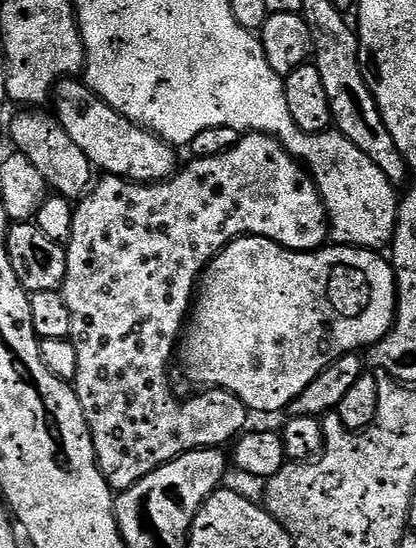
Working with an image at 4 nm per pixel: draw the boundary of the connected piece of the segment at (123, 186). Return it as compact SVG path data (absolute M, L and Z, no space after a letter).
M255 133L241 134L238 145L218 157L205 159L193 158L179 168L171 179L162 183L131 183L128 179L120 179L117 175L104 175L95 180L94 186L75 204L72 212L72 232L66 244L68 264L66 265L66 281L62 294L66 301L66 309L70 309L72 318L71 340L78 353L78 373L74 380L74 390L78 401L82 405L82 413L86 417L88 432L92 435L92 444L96 450L96 463L100 472L113 492L128 491L142 477L146 477L154 469L166 465L172 459L177 459L182 453L196 451L200 447L223 448L224 443L231 444L249 426L250 412L244 403L234 393L219 389L204 389L199 393L192 393L189 399L180 400L172 392L172 379L168 376L168 366L173 366L174 356L178 351L178 344L182 339L182 332L186 327L186 320L190 315L190 308L194 303L194 292L198 287L198 280L204 274L205 267L236 239L246 235L257 235L272 239L288 251L318 251L330 239L330 224L328 211L324 208L324 199L316 188L316 183L308 173L307 167L290 154L280 143L270 135Z

